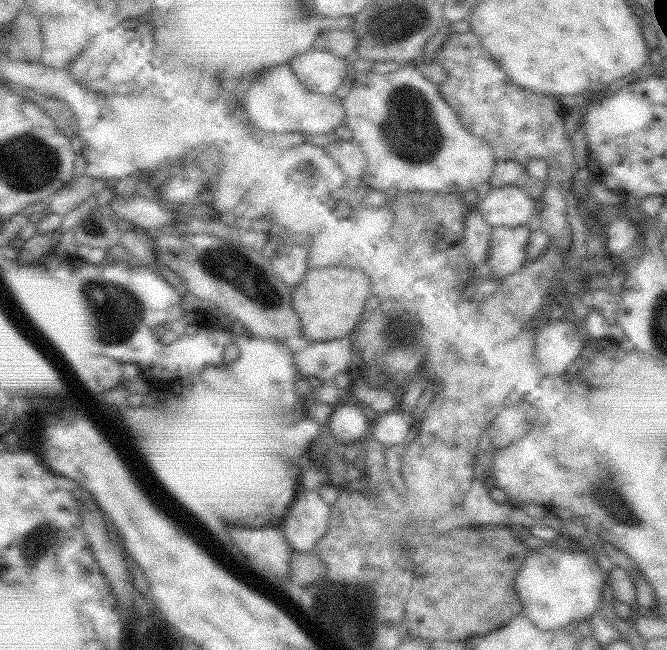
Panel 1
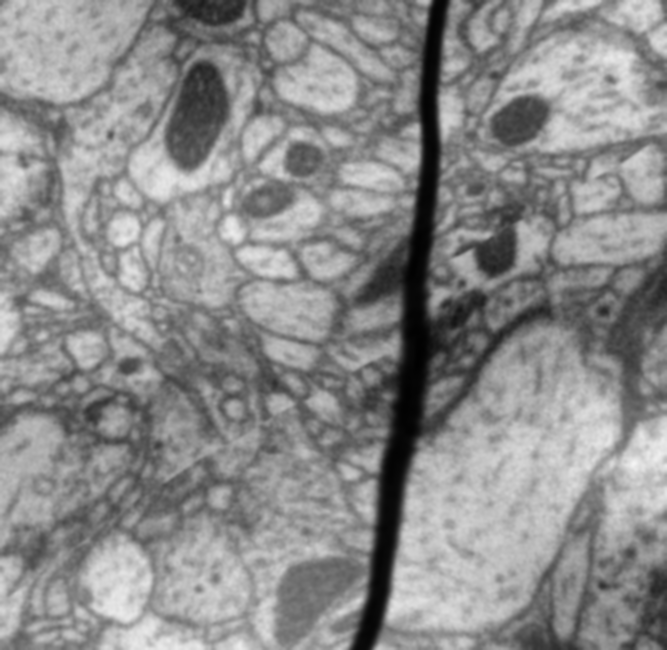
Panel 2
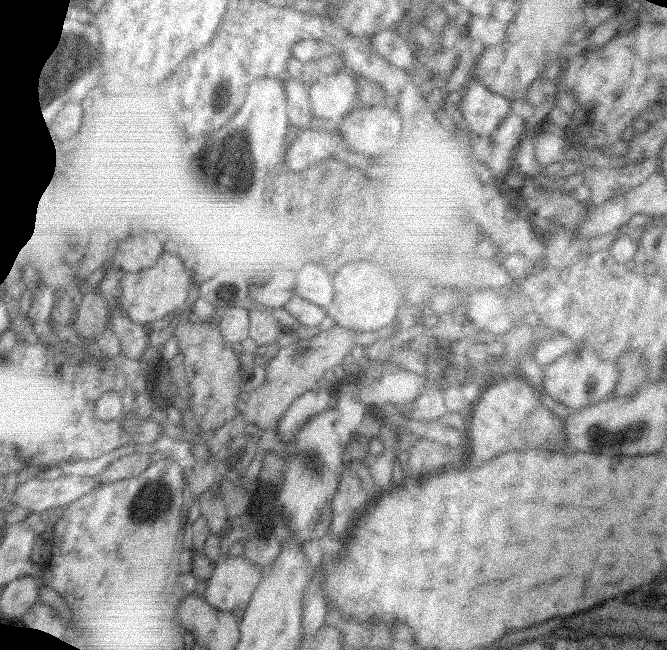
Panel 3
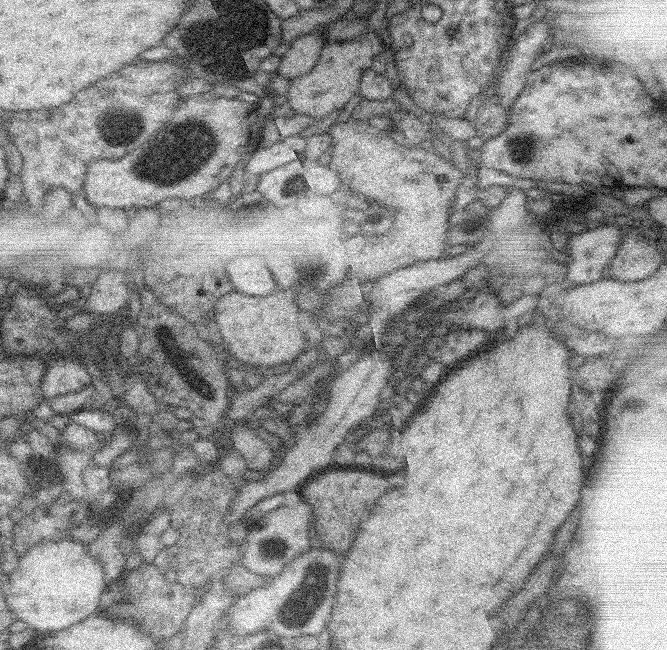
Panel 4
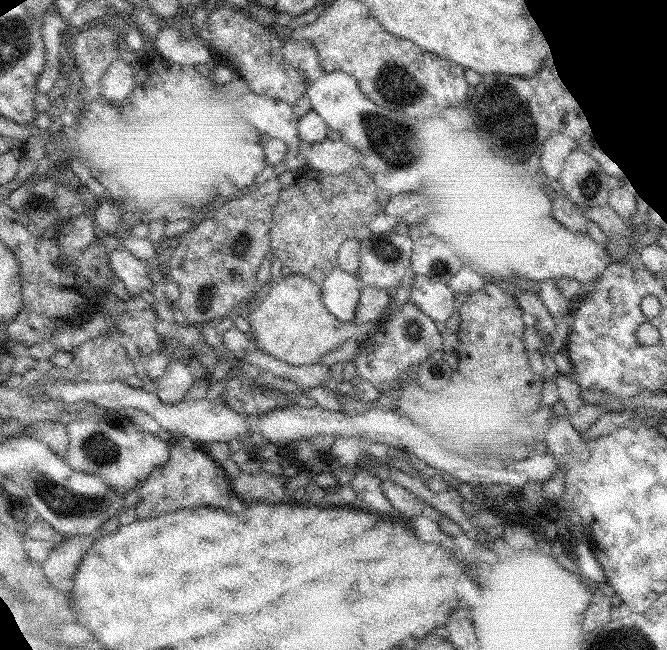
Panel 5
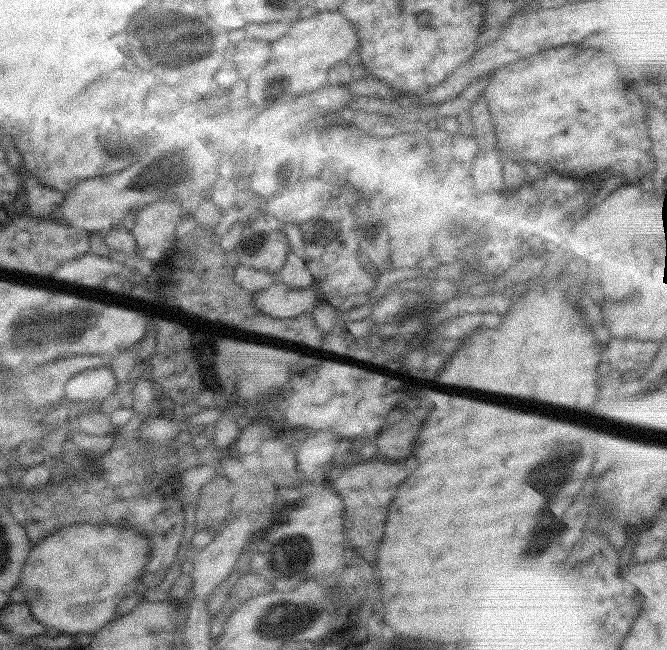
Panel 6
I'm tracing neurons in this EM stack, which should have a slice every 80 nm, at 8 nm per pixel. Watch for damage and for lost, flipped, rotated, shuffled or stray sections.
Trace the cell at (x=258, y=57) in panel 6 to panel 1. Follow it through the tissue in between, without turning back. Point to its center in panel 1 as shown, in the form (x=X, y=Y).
(x=320, y=72)

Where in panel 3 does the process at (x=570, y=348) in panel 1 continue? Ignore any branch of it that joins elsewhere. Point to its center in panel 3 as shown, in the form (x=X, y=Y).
(x=483, y=111)

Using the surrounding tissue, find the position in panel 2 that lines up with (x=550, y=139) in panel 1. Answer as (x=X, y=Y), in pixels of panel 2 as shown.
(x=83, y=158)

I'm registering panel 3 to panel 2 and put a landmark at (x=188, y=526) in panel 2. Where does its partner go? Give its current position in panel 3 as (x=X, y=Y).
(x=655, y=217)

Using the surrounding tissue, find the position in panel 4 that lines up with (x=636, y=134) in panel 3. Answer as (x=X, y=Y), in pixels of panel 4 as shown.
(x=42, y=519)

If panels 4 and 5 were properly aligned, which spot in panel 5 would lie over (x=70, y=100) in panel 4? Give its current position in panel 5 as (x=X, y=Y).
(x=392, y=39)

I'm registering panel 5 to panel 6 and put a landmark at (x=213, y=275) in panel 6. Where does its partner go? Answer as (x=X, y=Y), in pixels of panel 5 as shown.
(x=335, y=229)

